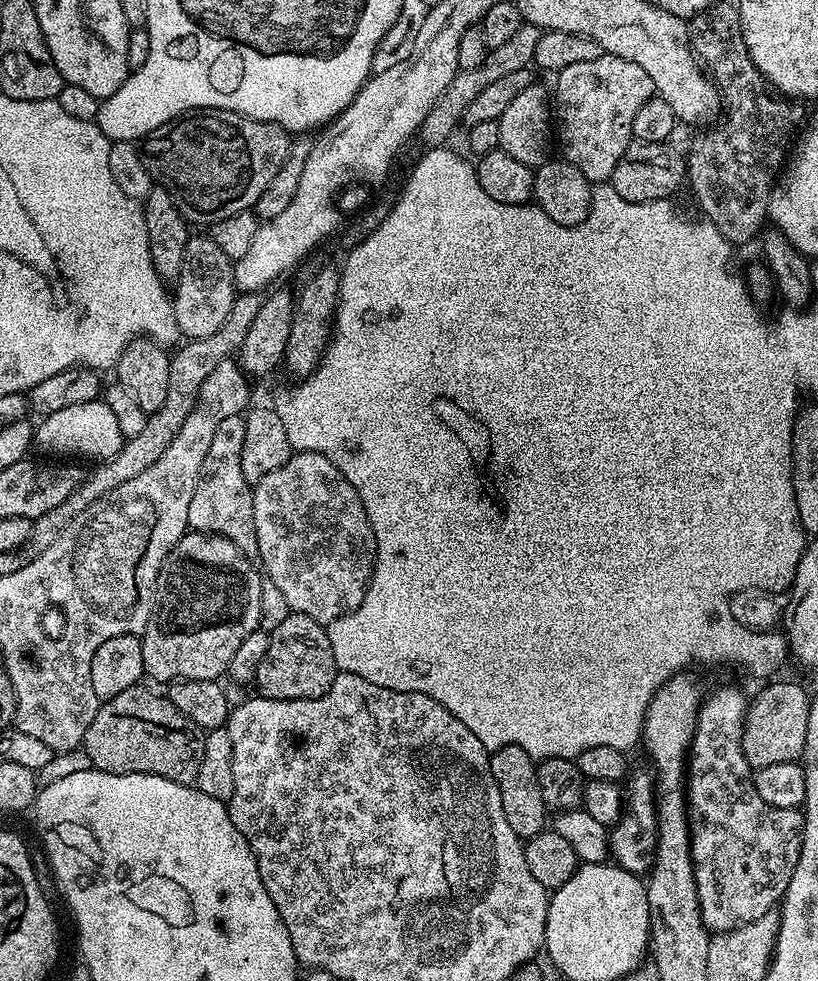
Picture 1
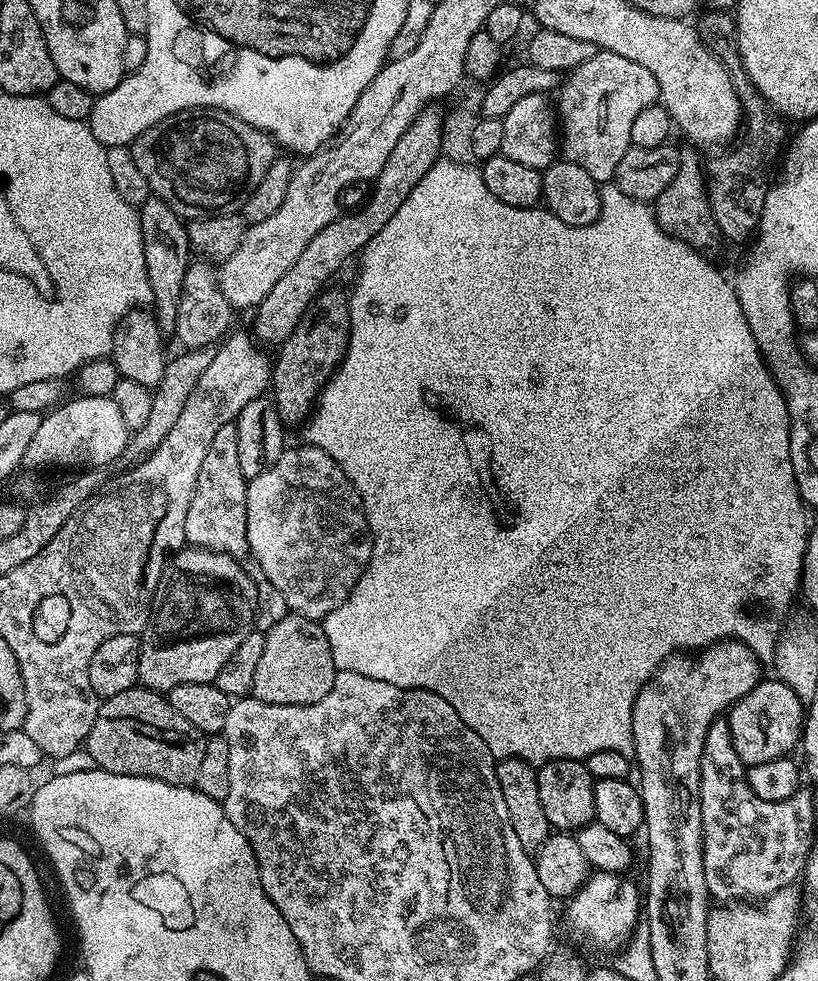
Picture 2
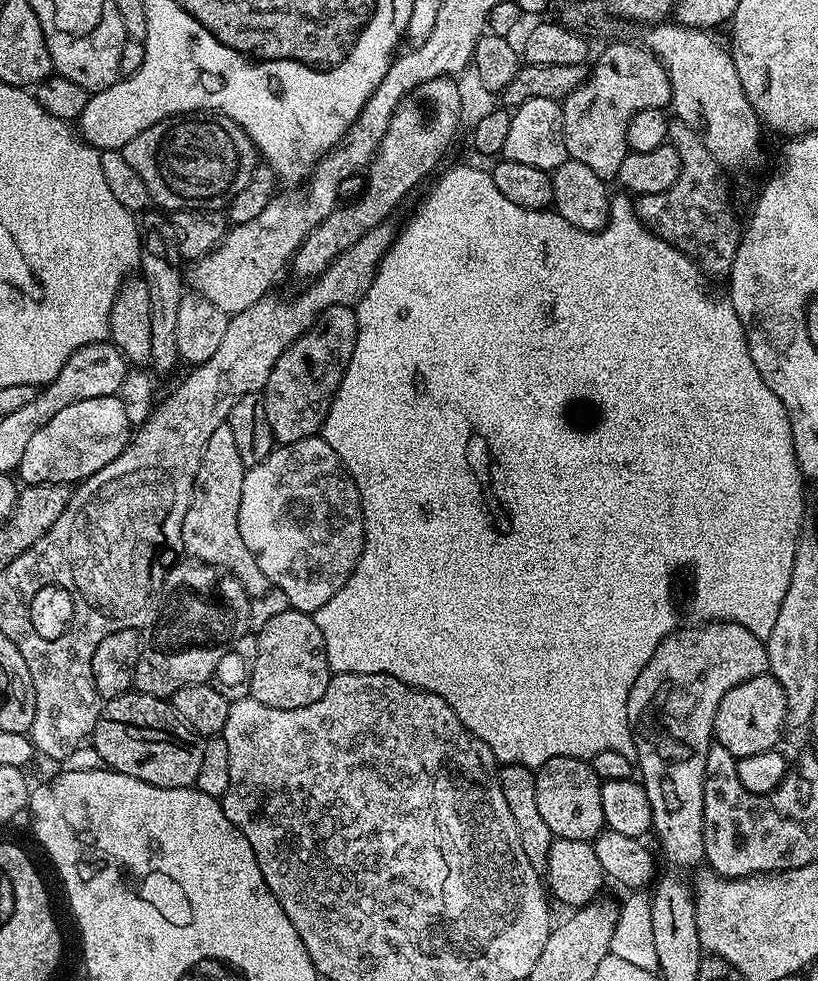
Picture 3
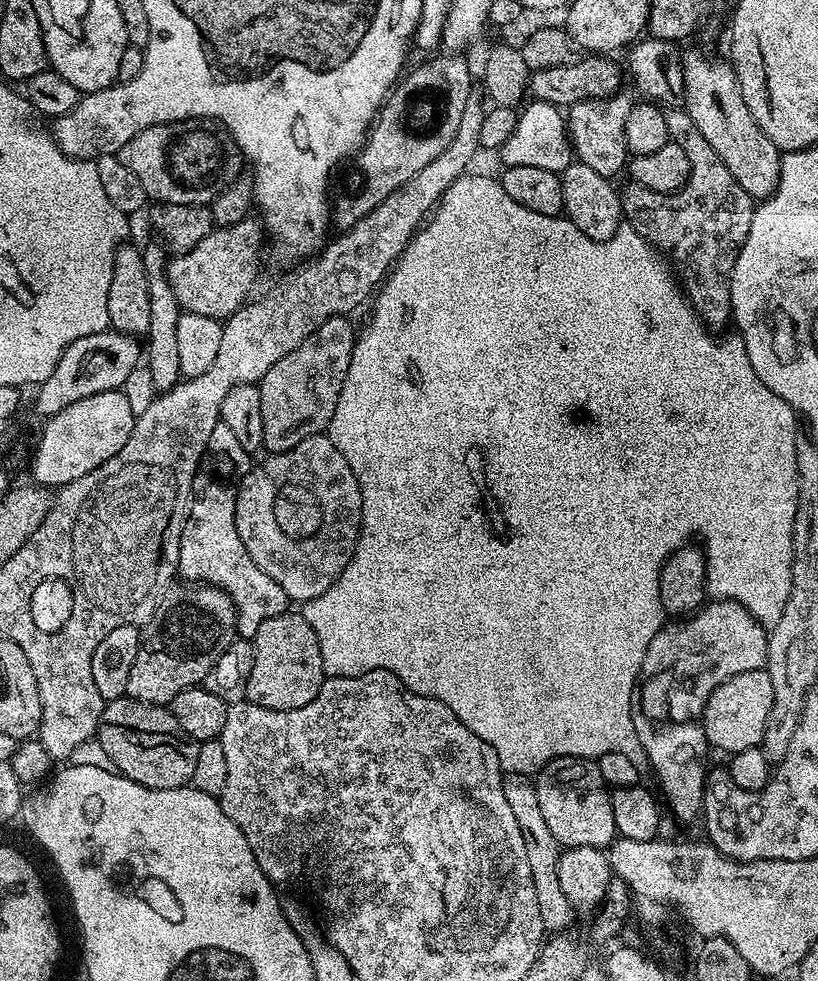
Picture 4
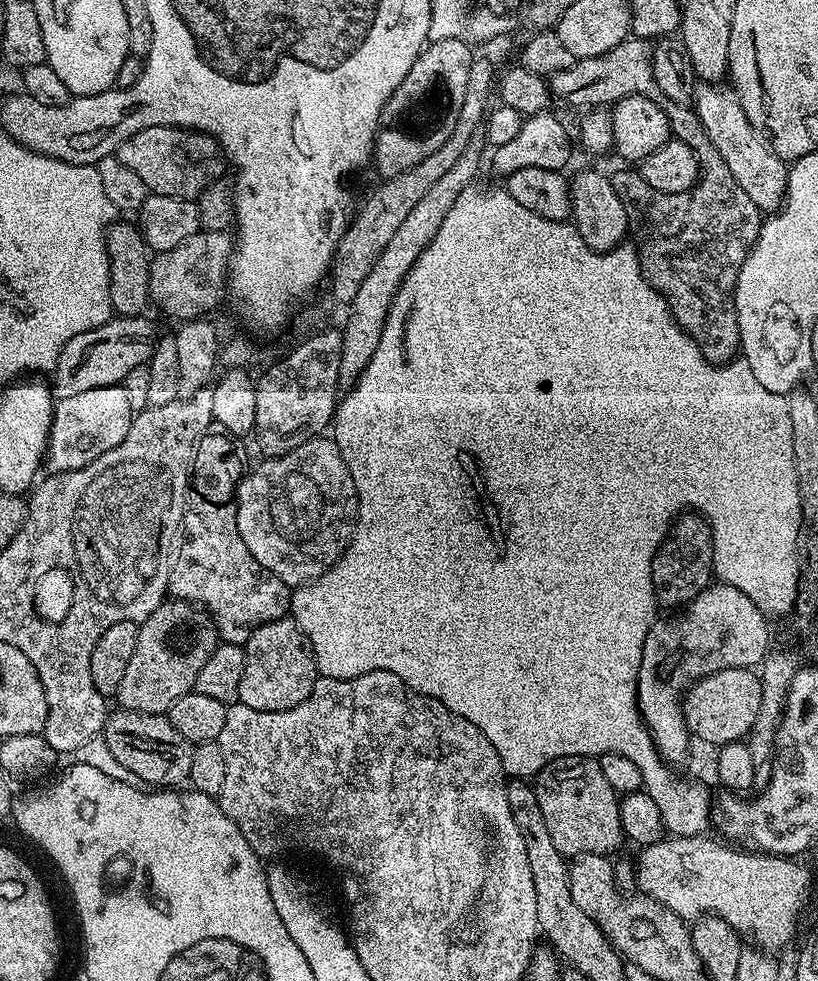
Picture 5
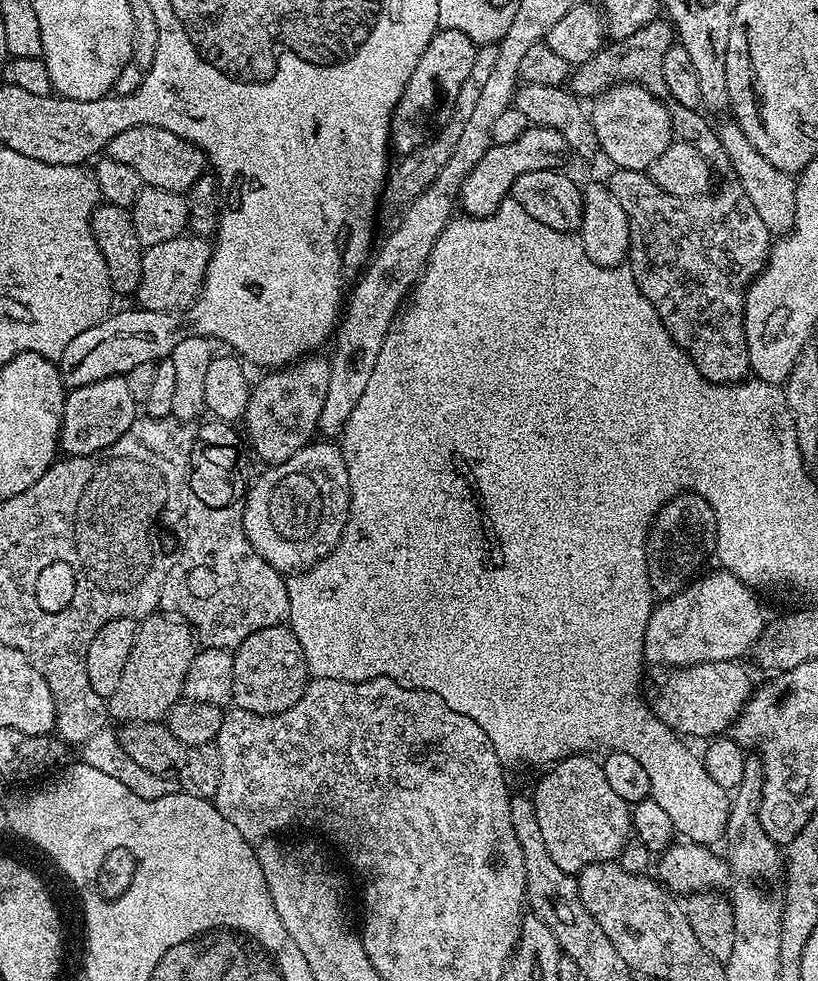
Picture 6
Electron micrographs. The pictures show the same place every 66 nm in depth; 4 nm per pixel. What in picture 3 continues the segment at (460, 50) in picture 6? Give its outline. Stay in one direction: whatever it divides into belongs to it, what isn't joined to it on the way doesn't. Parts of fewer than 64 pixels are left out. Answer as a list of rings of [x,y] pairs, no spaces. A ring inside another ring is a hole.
[[[451,76],[430,78],[430,82],[422,82],[402,98],[398,110],[394,110],[394,118],[390,118],[386,138],[382,138],[380,148],[366,169],[368,185],[364,193],[353,204],[341,203],[321,224],[314,226],[314,230],[310,230],[292,257],[290,272],[304,280],[300,282],[315,281],[327,270],[330,261],[350,250],[350,246],[354,246],[362,234],[370,234],[370,230],[385,223],[389,219],[388,215],[428,175],[431,177],[441,167],[440,159],[447,154],[460,128],[460,111],[464,108],[464,100],[460,97],[460,88],[456,82]]]

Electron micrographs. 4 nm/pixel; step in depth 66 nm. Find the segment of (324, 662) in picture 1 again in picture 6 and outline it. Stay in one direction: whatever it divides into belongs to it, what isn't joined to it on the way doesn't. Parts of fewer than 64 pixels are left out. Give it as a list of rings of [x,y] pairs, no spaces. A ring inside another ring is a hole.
[[[287,623],[270,626],[250,634],[232,652],[234,658],[234,686],[232,704],[250,714],[277,716],[302,698],[310,679],[306,666],[306,654],[302,654],[302,642],[298,642]]]

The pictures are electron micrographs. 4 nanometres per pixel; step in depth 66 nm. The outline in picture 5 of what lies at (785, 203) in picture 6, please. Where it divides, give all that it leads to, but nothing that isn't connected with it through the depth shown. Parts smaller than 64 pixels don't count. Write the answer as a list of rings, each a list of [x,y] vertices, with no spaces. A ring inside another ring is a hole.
[[[704,82],[697,87],[694,107],[698,118],[702,122],[702,126],[706,126],[706,134],[710,134],[710,142],[714,142],[718,154],[722,154],[726,166],[734,173],[738,186],[742,186],[742,190],[746,190],[747,196],[760,207],[761,213],[777,212],[784,202],[786,186],[788,185],[789,165],[778,154],[774,154],[774,150],[768,145],[768,139],[752,125],[750,118],[746,118],[746,110],[742,110],[735,91],[728,86],[720,87],[724,86],[716,82]]]

